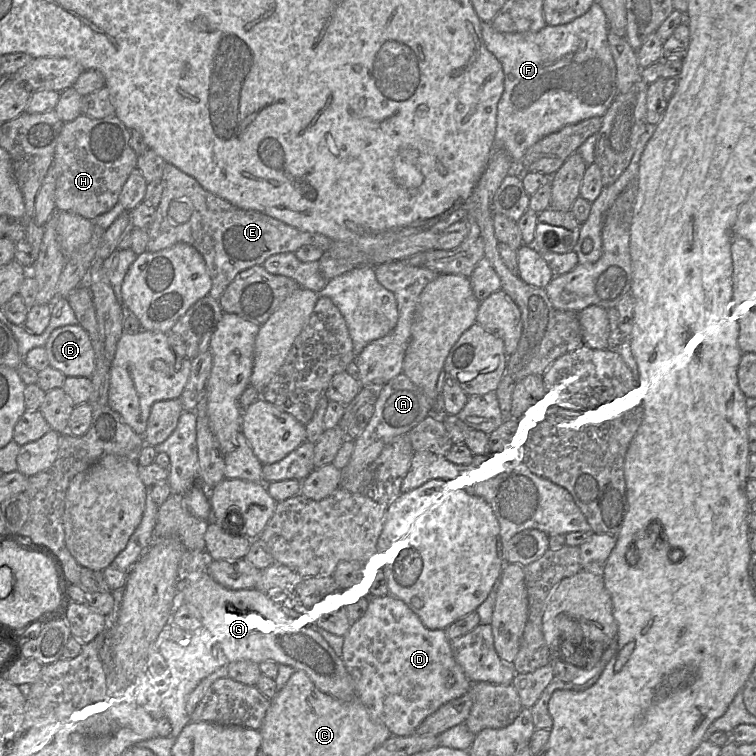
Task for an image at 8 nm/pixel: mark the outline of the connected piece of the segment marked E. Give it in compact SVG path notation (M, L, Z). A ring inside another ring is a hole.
M166 163L162 175L163 193L152 225L148 229L148 252L158 252L178 243L186 243L203 256L212 279L209 295L219 300L236 276L255 265L263 265L270 256L295 252L305 245L327 251L331 239L323 234L290 226L255 210L239 208L204 189L192 176Z

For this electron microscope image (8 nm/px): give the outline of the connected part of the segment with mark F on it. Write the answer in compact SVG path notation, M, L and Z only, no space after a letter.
M595 2L586 14L563 25L546 25L538 32L532 33L501 33L493 29L491 23L481 22L482 38L486 48L499 60L504 72L504 91L498 102L497 126L494 138L494 149L504 149L513 162L513 174L522 176L521 162L527 150L544 137L561 130L567 125L577 124L581 121L593 118L604 117L612 102L618 95L617 69L608 42L608 21L606 14L598 2Z

